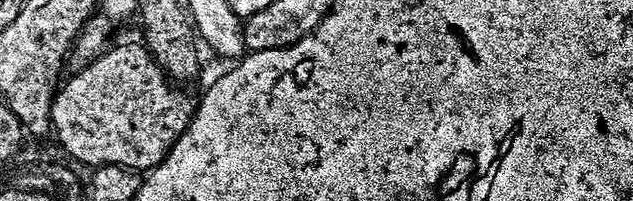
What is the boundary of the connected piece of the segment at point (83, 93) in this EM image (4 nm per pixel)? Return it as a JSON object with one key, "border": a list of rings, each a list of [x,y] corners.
{"border":[[[116,43],[85,70],[62,81],[51,103],[53,136],[73,159],[83,164],[156,168],[193,115],[193,100],[174,87],[178,88],[142,43]]]}

